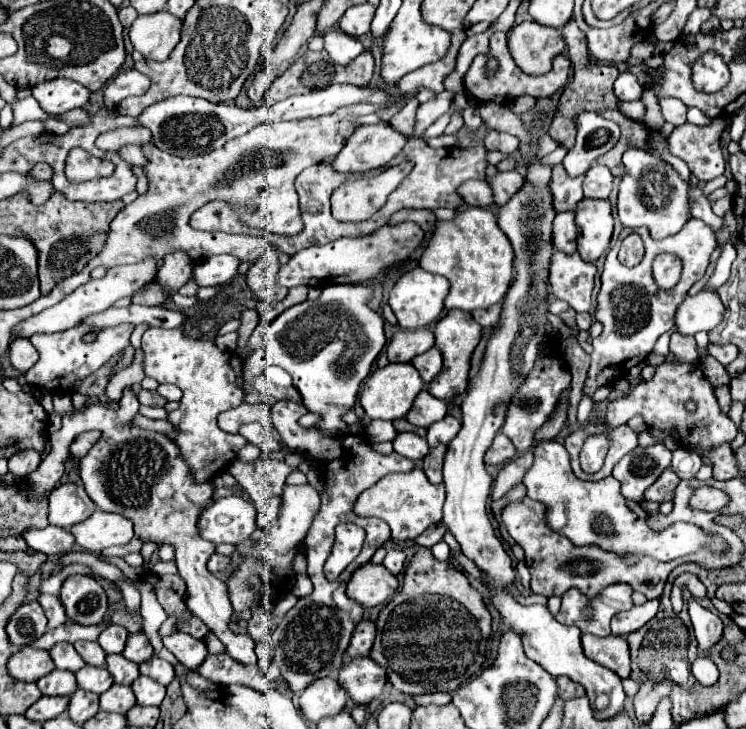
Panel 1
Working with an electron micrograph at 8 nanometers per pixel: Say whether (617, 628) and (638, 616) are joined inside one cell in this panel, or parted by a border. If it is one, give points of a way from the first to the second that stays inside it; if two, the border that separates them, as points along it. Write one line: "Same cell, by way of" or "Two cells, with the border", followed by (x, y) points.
Same cell, by way of (627, 623)

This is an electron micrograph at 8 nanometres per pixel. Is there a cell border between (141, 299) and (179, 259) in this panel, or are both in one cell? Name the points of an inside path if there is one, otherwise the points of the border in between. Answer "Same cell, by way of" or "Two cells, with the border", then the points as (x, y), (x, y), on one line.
Two cells, with the border (155, 281), (158, 282), (167, 291), (168, 299)

